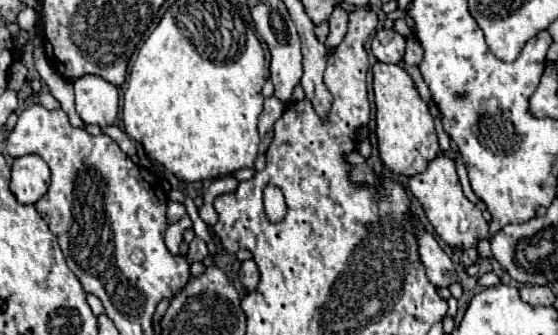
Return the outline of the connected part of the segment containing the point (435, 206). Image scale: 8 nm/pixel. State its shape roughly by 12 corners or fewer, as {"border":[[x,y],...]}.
{"border":[[437,156],[409,180],[441,240],[459,250],[491,238],[461,190],[455,162]]}

